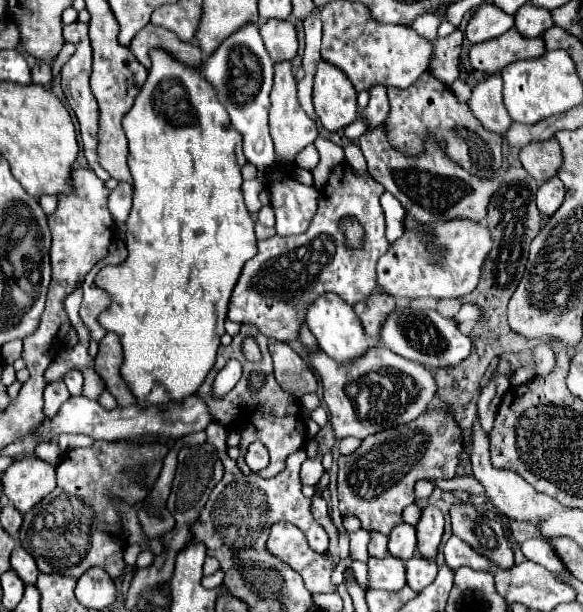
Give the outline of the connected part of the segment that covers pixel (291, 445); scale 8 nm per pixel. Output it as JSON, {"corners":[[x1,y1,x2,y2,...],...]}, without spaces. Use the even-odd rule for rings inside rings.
{"corners":[[241,325,241,333,233,337,233,343,231,343,229,347,219,347,217,363,215,363,215,367,209,371,205,383,203,383,203,385,199,387,199,391,197,391,197,395,205,397,205,401,209,403,209,411,211,411,211,415,213,415,213,421,223,423,227,429,233,429,235,423,237,423,237,431,239,431,241,437,243,437,243,439,241,439,241,445,239,445,241,455,239,455,237,465,241,467,243,473,251,473,249,465,245,463,247,447,249,447,253,441,261,441,261,443,267,447,271,461,269,461,269,465,267,465,265,469,261,469,261,471,257,473,257,475,261,475,261,477,273,477,273,475,281,473,283,467,285,467,285,459,287,459,293,451,301,449,301,447,305,445,305,437,307,437,307,433,305,433,305,423,303,423,303,419,301,419,301,415,299,415,299,411,301,411,299,401,297,401,295,397,287,395,287,393,277,385,277,381,273,379,273,363,271,363,271,355,269,355,269,351,267,351,267,345,269,345,269,343,267,343,267,337,261,335,255,327],[247,337,253,337,253,339,257,341,259,349,261,349,261,361,257,361,257,363,249,361,249,359,243,355,243,341,245,341],[231,357,235,357,235,359,241,361,241,365,243,365,243,377,241,377,241,381,239,381,225,397,217,399,217,397,213,395,213,381,215,381,215,375,225,367,225,363,227,363],[253,373,263,373,263,377,265,377,265,385,263,385,257,393,249,387,249,381,251,381,251,375,253,375]]}

